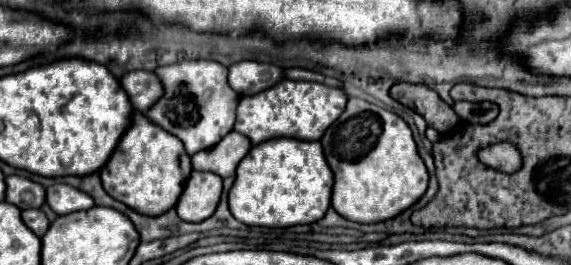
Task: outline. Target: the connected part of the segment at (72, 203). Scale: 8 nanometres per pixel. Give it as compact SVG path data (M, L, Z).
M56 183L46 189L46 203L58 215L68 215L74 211L90 209L94 205L92 197L64 183Z

